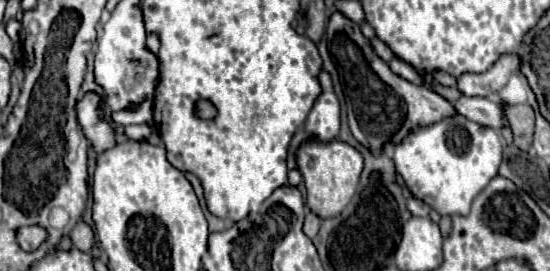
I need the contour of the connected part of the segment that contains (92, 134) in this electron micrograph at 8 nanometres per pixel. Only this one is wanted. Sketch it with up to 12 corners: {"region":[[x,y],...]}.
{"region":[[84,92],[78,124],[96,154],[116,146],[114,122],[100,116],[104,96]]}

